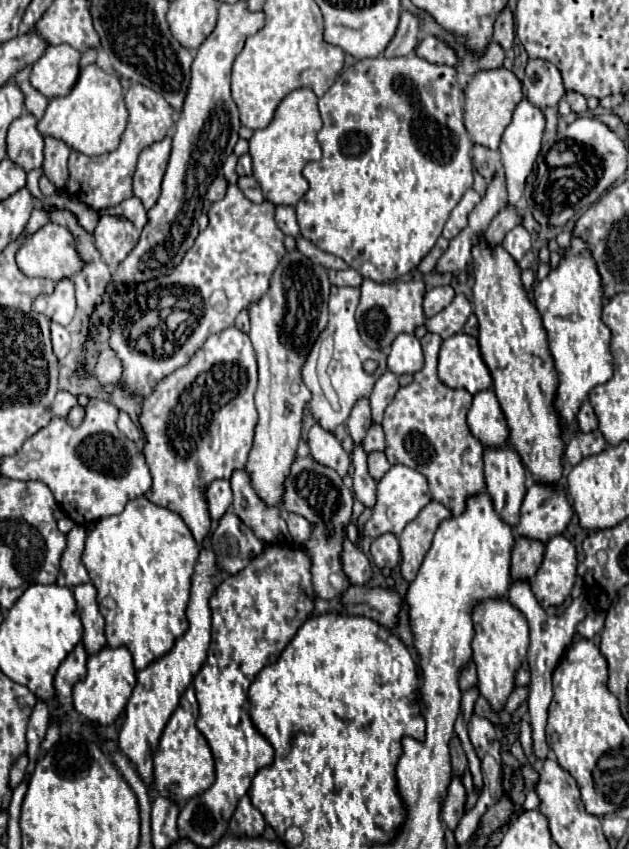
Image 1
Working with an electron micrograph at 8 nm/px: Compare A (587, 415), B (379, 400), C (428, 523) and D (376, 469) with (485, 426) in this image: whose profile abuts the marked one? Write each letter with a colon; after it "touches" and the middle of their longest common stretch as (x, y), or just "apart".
A: apart
B: apart
C: apart
D: apart

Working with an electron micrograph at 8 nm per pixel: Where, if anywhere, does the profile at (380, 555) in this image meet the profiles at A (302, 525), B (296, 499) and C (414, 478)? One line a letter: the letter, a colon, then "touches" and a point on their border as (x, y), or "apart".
A: apart
B: apart
C: touches (385, 533)

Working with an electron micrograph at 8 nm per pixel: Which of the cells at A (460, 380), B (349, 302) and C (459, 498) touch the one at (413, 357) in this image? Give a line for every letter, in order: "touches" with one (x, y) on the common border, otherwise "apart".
A: apart
B: touches (386, 361)
C: touches (423, 358)

